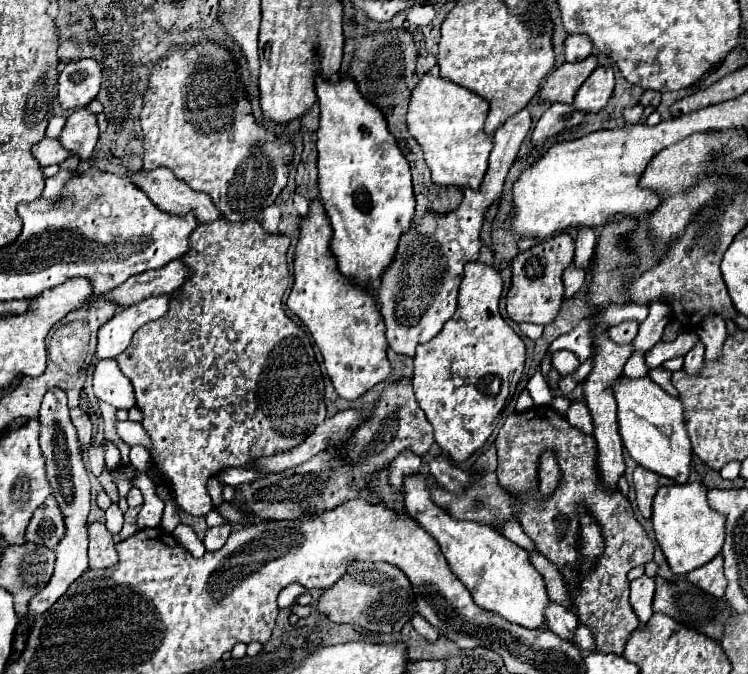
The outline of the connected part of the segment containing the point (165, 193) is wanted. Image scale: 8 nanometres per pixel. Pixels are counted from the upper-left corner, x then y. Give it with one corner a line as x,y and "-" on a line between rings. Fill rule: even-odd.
157,168
149,172
139,170
131,174
131,180
153,200
159,210
165,210
169,214
195,212
201,224
223,218
223,214
213,206
207,194
191,190
185,182
179,182
167,168

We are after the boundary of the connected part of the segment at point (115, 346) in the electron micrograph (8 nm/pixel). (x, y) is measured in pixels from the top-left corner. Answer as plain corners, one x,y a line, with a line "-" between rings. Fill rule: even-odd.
159,294
159,296
143,298
135,306
121,308
99,330
97,356
99,358
117,358
117,354
121,354
129,346
131,336
137,328
167,314
169,302
171,302
171,294

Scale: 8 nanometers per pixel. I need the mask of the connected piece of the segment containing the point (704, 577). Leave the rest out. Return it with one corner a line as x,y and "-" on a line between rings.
715,556
711,562
707,562
705,566
693,570
687,574
687,580
695,586
699,586
703,592
715,596
715,598
723,598
725,596
725,588
727,588
727,580
723,576
723,556

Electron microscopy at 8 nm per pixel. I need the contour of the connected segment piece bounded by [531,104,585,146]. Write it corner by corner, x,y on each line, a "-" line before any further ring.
551,104
547,108
547,112
539,118
531,138
535,146
543,146
547,142
547,138
559,134
561,130
573,128
583,120
585,112
575,110
575,106
571,104

